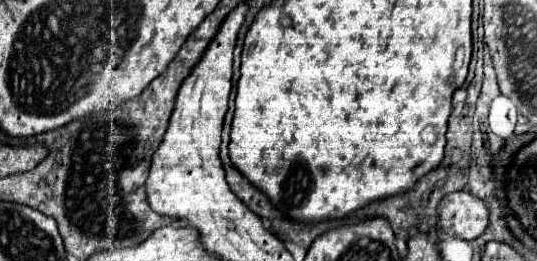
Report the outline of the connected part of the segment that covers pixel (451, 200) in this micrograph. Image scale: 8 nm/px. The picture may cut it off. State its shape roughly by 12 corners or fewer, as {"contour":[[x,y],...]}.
{"contour":[[469,191],[439,201],[439,227],[473,241],[489,223],[485,203]]}

